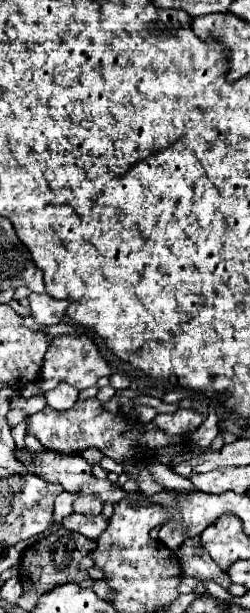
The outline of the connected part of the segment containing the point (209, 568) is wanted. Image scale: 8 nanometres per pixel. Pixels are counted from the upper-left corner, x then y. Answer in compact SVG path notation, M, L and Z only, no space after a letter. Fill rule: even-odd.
M198 537L186 539L184 545L180 547L180 561L182 561L184 577L214 579L220 587L230 589L232 585L230 577L222 569L218 569L218 565L214 565L212 557L208 557L206 553L202 553L202 549L196 549L196 547L198 547Z

